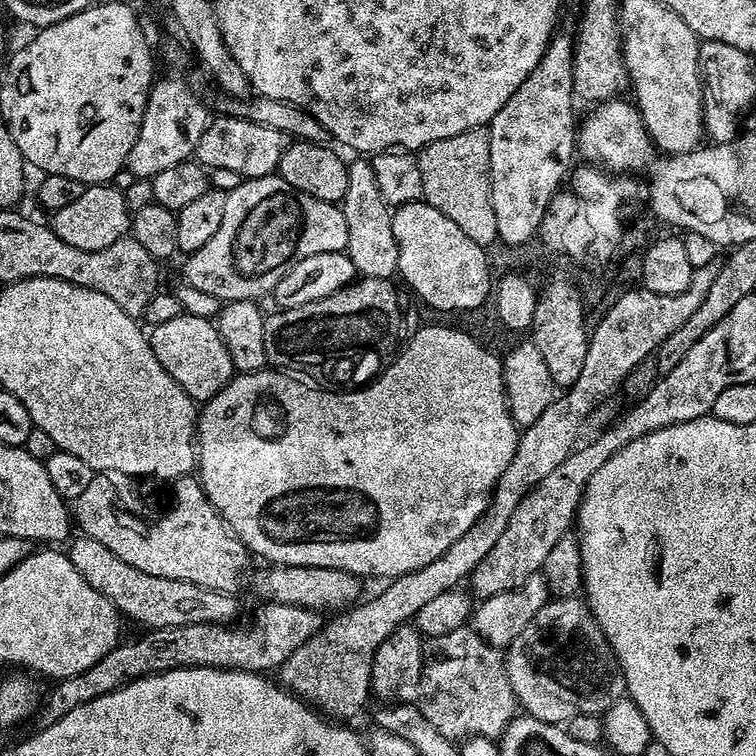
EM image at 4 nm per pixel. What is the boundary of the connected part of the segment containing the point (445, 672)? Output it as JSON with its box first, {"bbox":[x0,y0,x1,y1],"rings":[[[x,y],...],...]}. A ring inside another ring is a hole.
{"bbox":[418,626,518,742],"rings":[[[468,626],[428,640],[424,646],[418,707],[427,720],[451,740],[463,742],[470,736],[498,738],[518,715],[505,653]]]}

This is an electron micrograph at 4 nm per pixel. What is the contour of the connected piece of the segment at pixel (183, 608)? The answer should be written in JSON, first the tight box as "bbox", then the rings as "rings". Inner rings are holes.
{"bbox":[66,534,237,629],"rings":[[[83,534],[77,535],[77,537],[77,540],[74,541],[75,539],[73,539],[67,545],[69,548],[66,548],[66,554],[70,558],[70,562],[74,562],[74,570],[78,570],[78,574],[82,574],[82,578],[86,578],[86,582],[90,582],[90,586],[94,586],[94,590],[98,590],[98,594],[105,596],[116,607],[117,612],[123,614],[127,619],[129,616],[130,619],[137,620],[140,624],[145,624],[143,626],[145,629],[186,626],[194,622],[232,624],[235,621],[235,599],[237,597],[233,593],[210,590],[209,588],[203,588],[197,584],[182,582],[174,578],[158,578],[154,574],[142,574],[142,570],[134,570],[134,566],[126,566],[126,562],[122,562],[122,558],[118,558],[118,554],[113,554],[111,550],[106,550],[106,546],[102,546],[102,542],[94,542],[94,538]]]}

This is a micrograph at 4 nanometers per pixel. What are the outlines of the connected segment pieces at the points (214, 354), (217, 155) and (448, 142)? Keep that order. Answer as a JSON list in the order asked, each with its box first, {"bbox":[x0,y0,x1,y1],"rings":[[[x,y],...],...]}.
[{"bbox":[148,314,234,402],"rings":[[[181,314],[170,318],[170,322],[162,322],[151,329],[148,336],[150,346],[154,350],[154,358],[162,362],[162,370],[190,394],[190,398],[203,402],[214,398],[218,390],[229,384],[234,375],[230,350],[226,350],[226,342],[218,334],[215,323],[206,318]]]},{"bbox":[194,114,290,180],"rings":[[[221,114],[220,117],[209,119],[206,130],[202,134],[202,138],[198,138],[198,146],[196,147],[194,156],[199,163],[205,168],[219,168],[234,170],[234,172],[243,178],[253,180],[259,176],[273,175],[279,169],[282,162],[282,154],[286,154],[290,137],[282,134],[282,130],[269,130],[266,126],[258,126],[249,120],[243,120],[240,116],[229,116]]]},{"bbox":[418,127,499,249],"rings":[[[487,127],[466,130],[462,134],[454,134],[454,138],[442,138],[438,142],[430,142],[419,149],[418,159],[422,170],[422,190],[424,203],[434,206],[434,210],[442,210],[450,222],[455,222],[478,246],[491,249],[499,241],[498,218],[494,218],[492,205],[492,175],[490,174],[490,138]]]}]

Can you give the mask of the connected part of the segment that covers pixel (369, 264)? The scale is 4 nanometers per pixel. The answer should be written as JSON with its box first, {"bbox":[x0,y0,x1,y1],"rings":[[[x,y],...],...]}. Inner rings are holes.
{"bbox":[342,158,398,280],"rings":[[[356,158],[348,164],[348,182],[342,207],[348,235],[346,251],[357,273],[361,277],[383,280],[395,277],[398,272],[398,242],[394,242],[393,209],[382,198],[382,190],[378,190],[371,159]]]}

